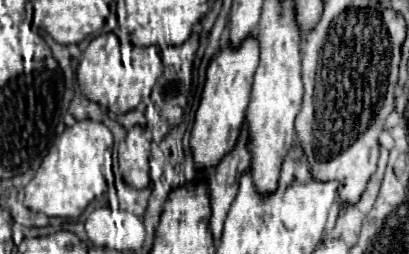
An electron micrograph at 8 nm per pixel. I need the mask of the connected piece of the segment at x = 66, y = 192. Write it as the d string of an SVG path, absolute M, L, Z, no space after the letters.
M80 120L66 128L50 146L46 158L26 186L24 204L46 216L78 218L96 196L115 187L112 170L112 132L96 120Z

